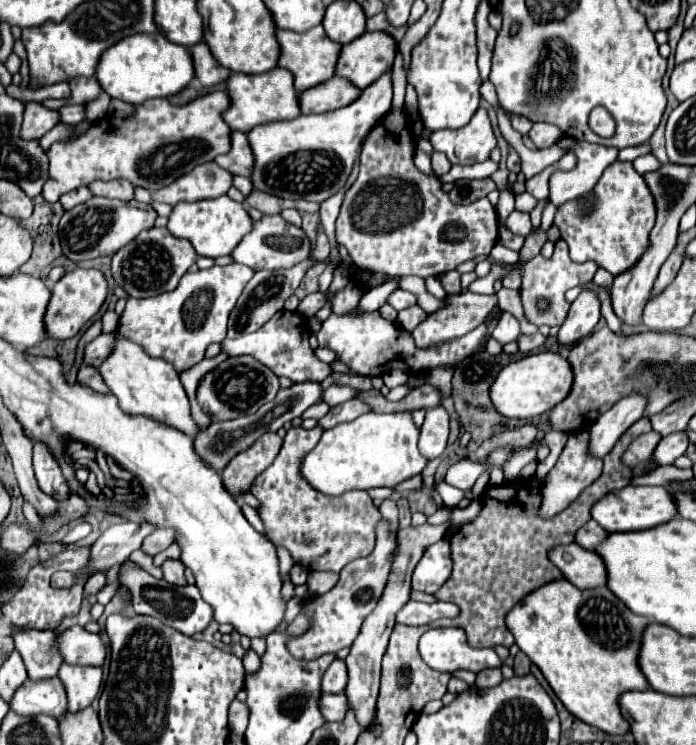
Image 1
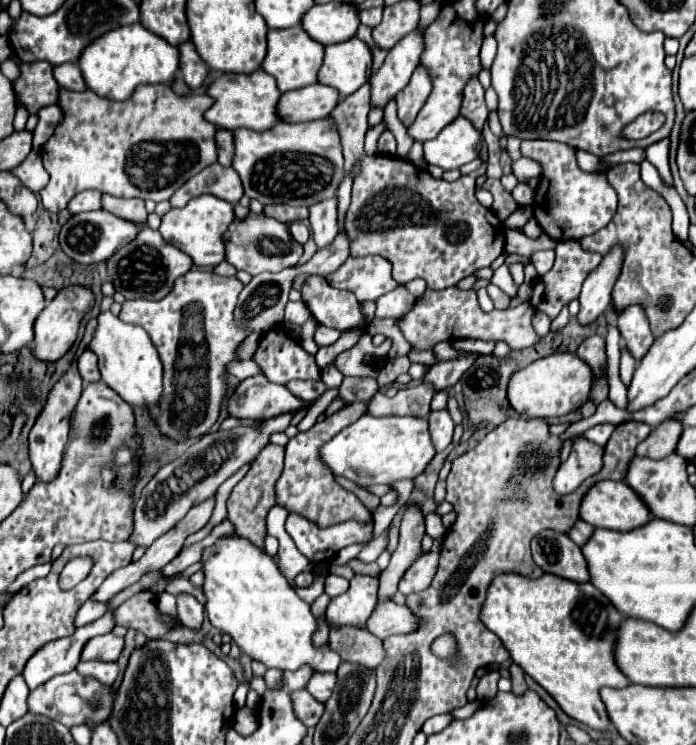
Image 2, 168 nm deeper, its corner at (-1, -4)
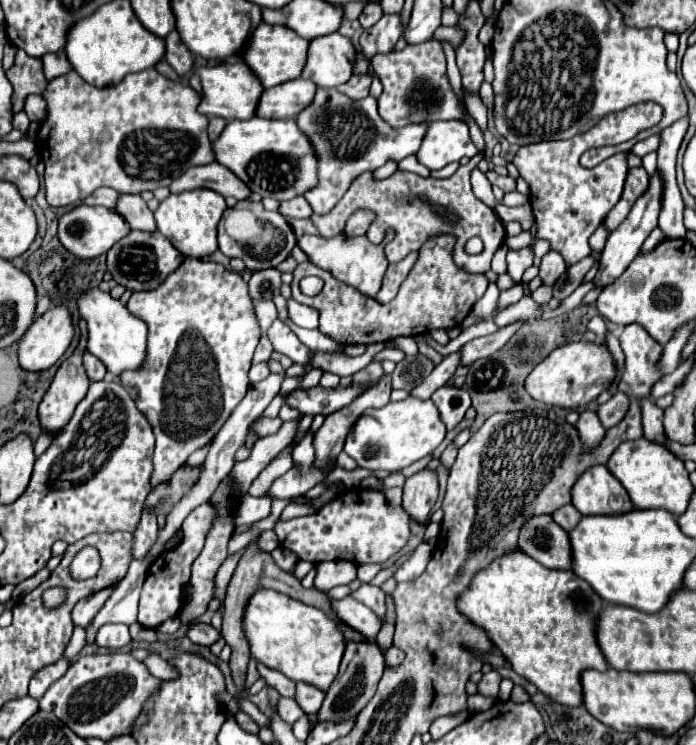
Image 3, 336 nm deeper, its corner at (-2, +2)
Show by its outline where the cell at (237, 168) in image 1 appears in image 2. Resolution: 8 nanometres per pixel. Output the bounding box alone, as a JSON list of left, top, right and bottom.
[217,129,235,167]

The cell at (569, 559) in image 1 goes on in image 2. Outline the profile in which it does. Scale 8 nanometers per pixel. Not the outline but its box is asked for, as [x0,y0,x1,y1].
[531,531,591,583]

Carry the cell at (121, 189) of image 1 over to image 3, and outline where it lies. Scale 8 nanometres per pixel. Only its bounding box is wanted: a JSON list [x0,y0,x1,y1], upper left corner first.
[116,195,156,233]

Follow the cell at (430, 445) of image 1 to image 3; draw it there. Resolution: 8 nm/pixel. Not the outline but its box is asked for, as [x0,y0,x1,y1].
[432,385,472,431]

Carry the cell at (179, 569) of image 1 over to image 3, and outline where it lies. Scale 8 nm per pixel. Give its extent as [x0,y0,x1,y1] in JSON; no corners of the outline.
[188,623,222,647]

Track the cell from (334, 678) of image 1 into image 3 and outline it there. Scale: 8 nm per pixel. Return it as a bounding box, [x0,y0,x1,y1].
[296,683,324,715]

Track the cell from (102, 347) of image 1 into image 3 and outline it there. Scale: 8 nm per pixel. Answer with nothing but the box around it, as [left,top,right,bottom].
[84,351,106,381]

